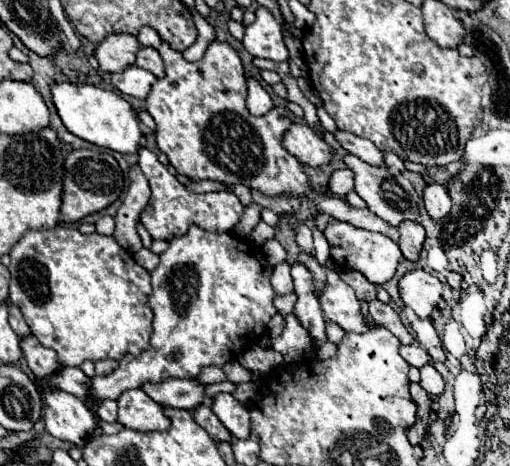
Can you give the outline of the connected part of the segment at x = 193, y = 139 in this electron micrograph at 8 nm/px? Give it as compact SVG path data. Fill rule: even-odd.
M162 41L158 49L164 61L164 77L156 79L148 97L146 111L156 121L156 145L168 157L178 175L192 181L220 181L228 185L246 185L268 197L306 197L320 213L368 231L380 231L398 241L398 229L380 221L368 209L354 209L338 197L314 191L302 165L282 147L280 139L290 127L288 109L272 107L266 115L254 117L246 107L246 77L238 53L224 41L212 41L200 61L186 61L184 55Z

